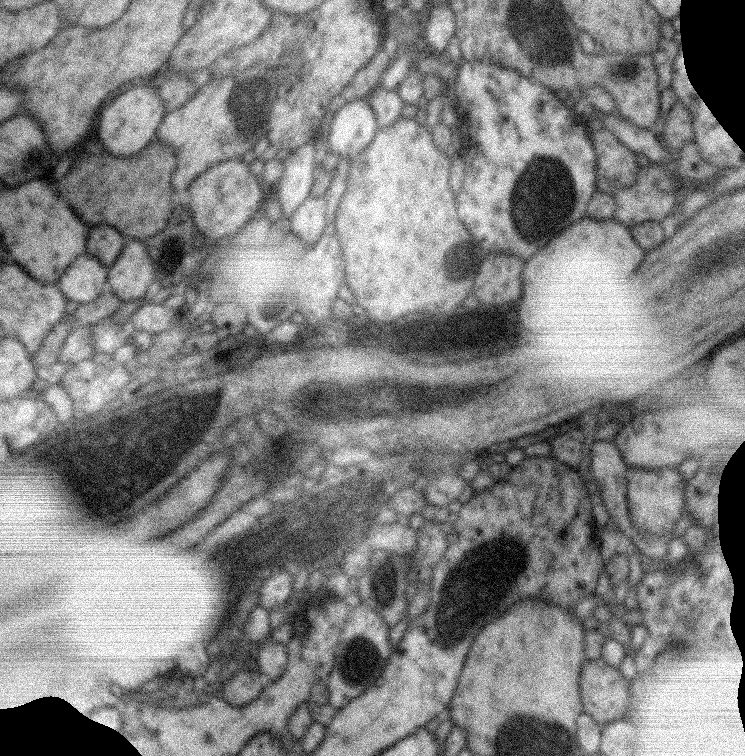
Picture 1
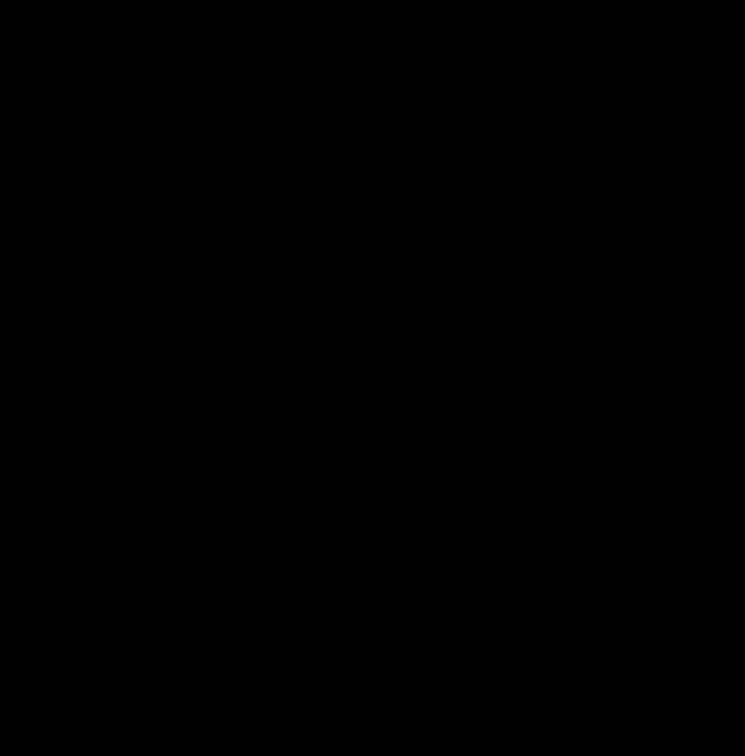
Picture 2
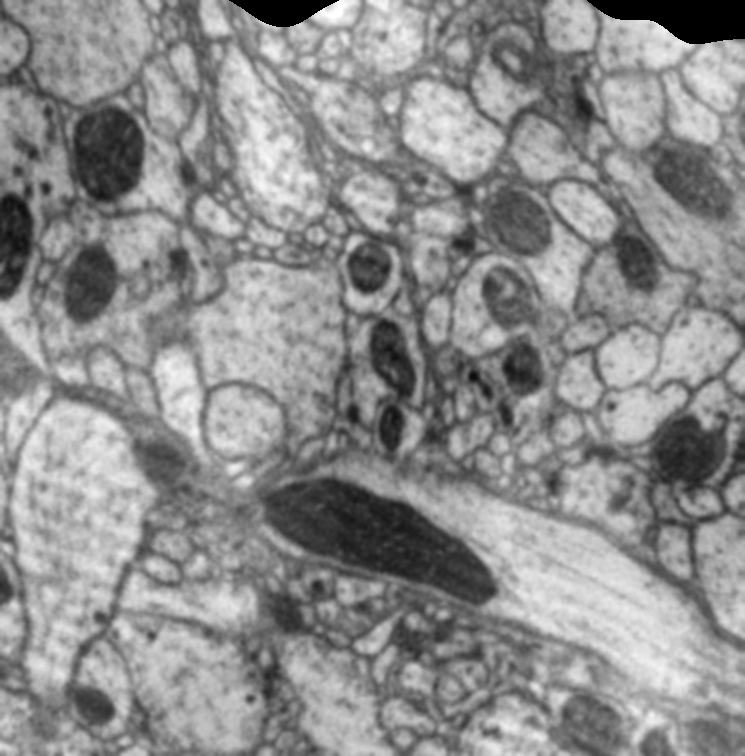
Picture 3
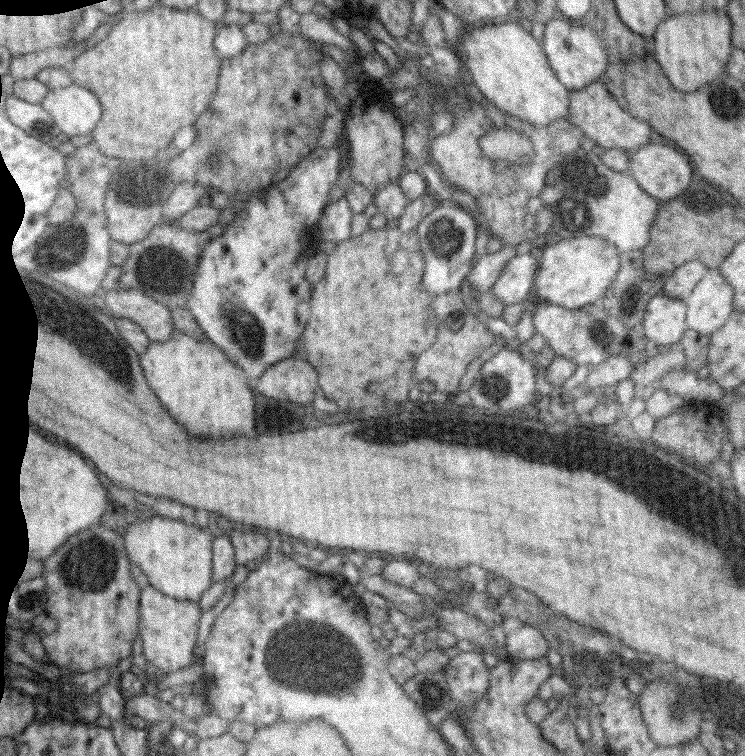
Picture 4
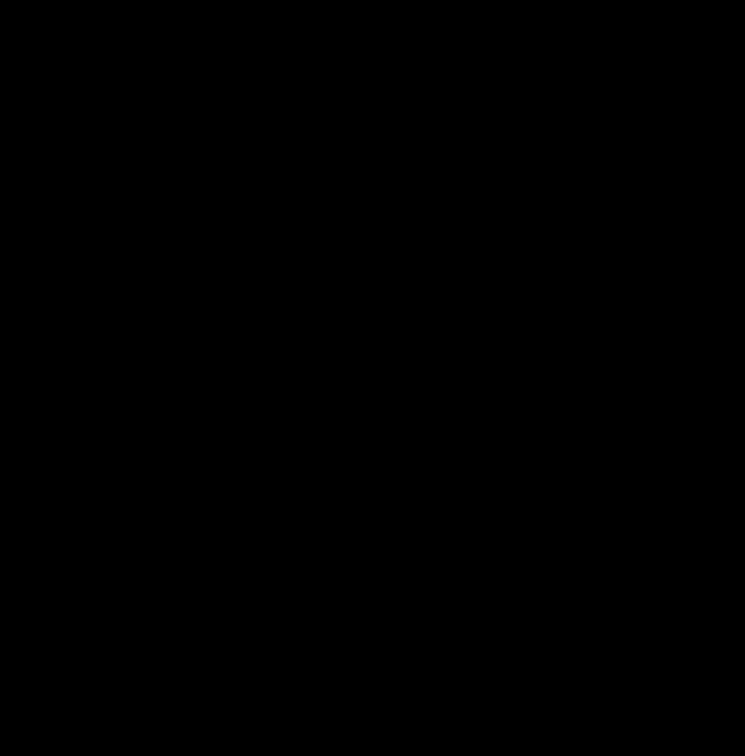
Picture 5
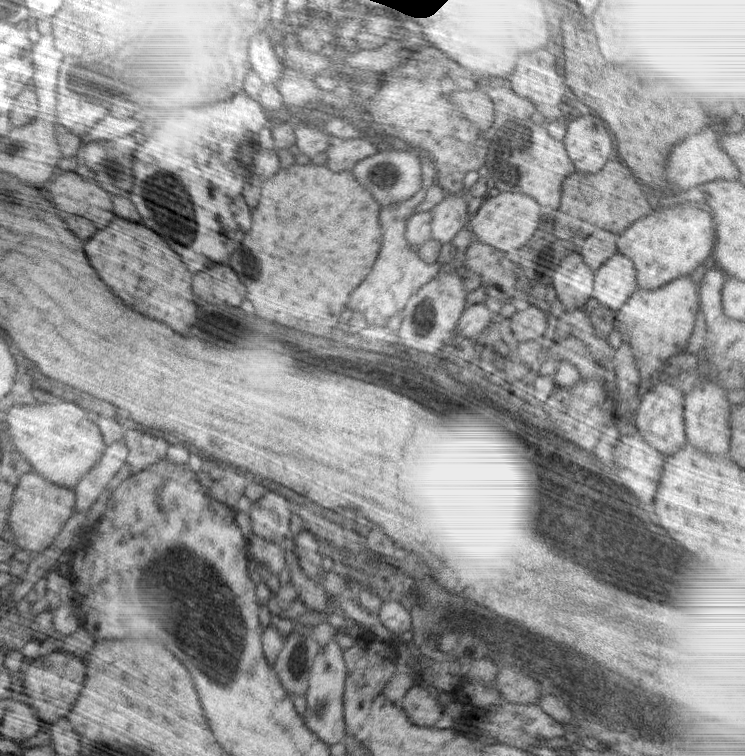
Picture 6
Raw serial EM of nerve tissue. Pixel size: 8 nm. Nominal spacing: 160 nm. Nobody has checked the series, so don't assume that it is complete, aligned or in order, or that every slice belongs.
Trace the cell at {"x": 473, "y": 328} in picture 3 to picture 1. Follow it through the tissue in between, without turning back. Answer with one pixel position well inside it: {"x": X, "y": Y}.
{"x": 225, "y": 204}

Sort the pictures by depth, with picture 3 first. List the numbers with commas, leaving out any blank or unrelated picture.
3, 4, 6, 1

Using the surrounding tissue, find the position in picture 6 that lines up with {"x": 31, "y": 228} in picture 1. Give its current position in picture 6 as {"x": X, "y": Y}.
{"x": 671, "y": 233}

